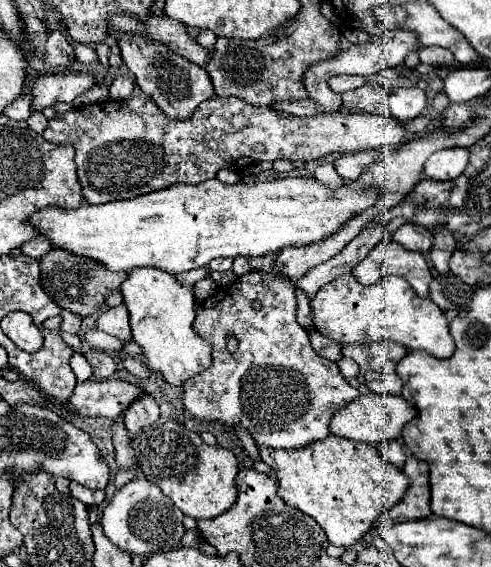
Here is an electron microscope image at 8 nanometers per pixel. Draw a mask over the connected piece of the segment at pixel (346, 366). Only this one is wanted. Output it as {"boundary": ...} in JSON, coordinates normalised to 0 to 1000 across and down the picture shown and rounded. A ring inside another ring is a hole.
{"boundary":[[[692,631],[688,635],[688,646],[692,646],[692,656],[701,660],[701,667],[721,667],[729,660],[729,646],[713,631]]]}

